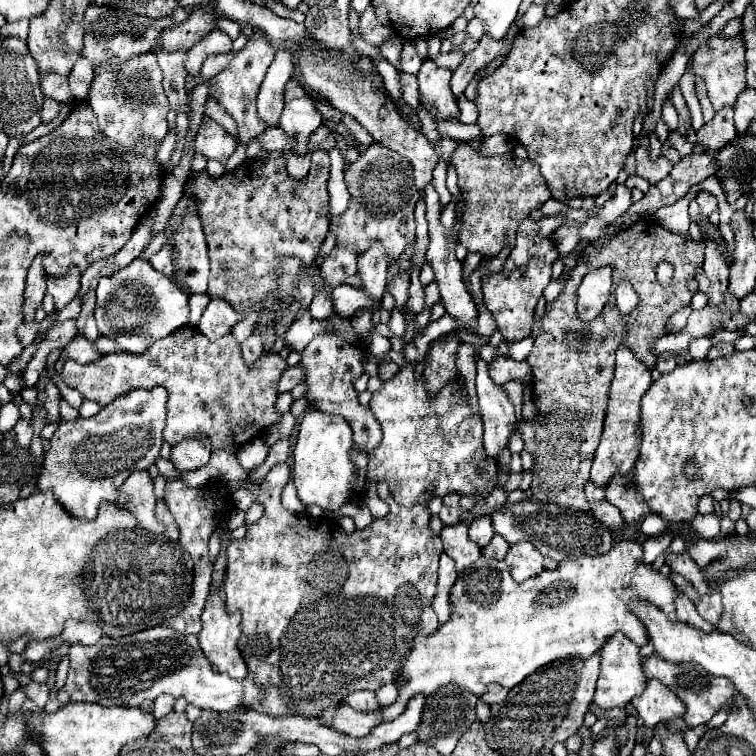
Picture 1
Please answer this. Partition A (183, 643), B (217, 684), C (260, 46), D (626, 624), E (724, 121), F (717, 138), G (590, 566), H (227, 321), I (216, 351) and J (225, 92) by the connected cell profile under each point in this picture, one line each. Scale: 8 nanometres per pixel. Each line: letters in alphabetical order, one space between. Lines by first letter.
A B
C J
D G
E F
H
I

